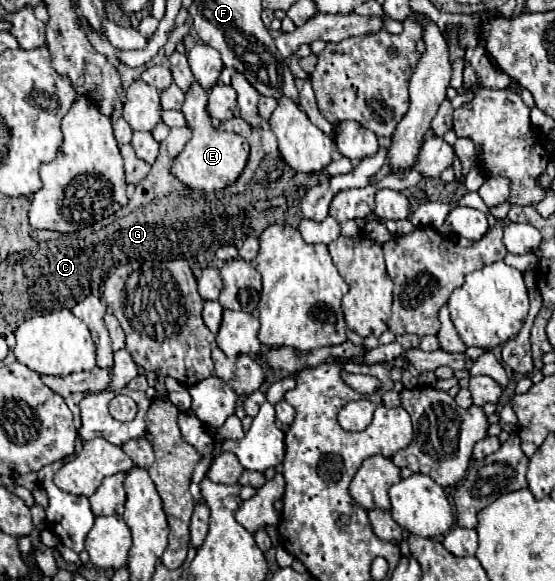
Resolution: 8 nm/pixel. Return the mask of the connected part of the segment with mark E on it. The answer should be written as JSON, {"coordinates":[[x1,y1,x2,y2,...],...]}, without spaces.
{"coordinates":[[198,82,190,86,186,92,186,100,182,104,182,114,186,118,188,128,192,130,192,138,186,142,184,150,176,156,172,164,172,174,194,192,214,192,224,190,232,186,240,174,244,172,244,166,248,162,248,142,246,138,238,136,236,132,222,132,212,126,212,118,206,110,208,94,202,90]]}

